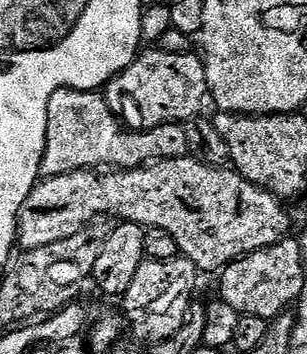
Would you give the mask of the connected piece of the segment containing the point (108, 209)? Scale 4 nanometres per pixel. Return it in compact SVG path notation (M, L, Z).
M188 155L181 159L156 161L154 165L144 165L141 169L84 171L40 180L19 213L17 245L23 251L49 247L49 243L57 243L61 239L77 235L96 219L118 219L120 222L131 221L134 225L160 229L173 235L179 245L180 254L189 258L196 270L222 271L250 253L273 247L290 234L287 232L291 229L291 221L283 207L284 202L270 190L247 181L234 168L216 167Z

